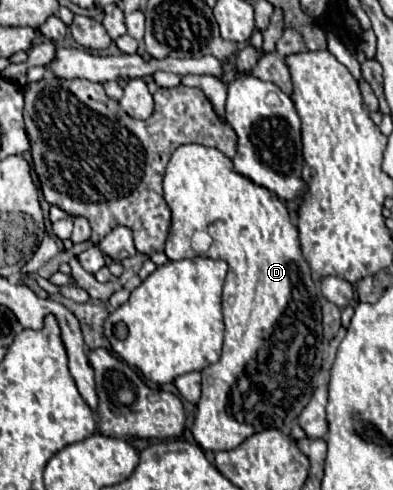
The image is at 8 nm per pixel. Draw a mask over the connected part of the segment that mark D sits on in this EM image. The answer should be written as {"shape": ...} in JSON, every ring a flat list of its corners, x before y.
{"shape":[[186,144,186,146,180,146,168,166,166,166,166,176,164,176,164,198,172,210,172,228,170,228,170,234,168,234,168,240,166,240,166,256,170,260,184,260,184,258,194,258,196,252,192,250,190,246,190,238,196,230,206,230,210,236,212,236,212,246,210,250,206,252,208,258,216,258,216,260,224,260,228,262,228,278,226,278,226,284,224,284,224,294,222,294,222,314,224,314,224,324,226,324,226,330,224,330,224,350,222,350,222,356,216,364,208,366,202,370,202,398,198,402,198,410,196,410,196,422,194,422,194,428,192,428,192,434,196,438,196,442,204,448,204,450,212,450,212,452,218,452,218,450,232,450,236,448,238,444,242,444,246,438,250,438,252,434,256,432,262,432,262,430,268,430,268,428,278,428,278,430,284,430,288,432,292,422,300,416,302,408,306,408,306,404,310,402,310,396,312,392,322,384,326,384,326,370,322,370,322,362,324,362,324,356,326,356,326,348,324,348,324,332,322,332,322,308,320,308,320,300,318,300,318,290,316,290,316,282,312,280,310,276,310,266,306,264,304,256,302,256,302,250,300,250,300,242,298,242,298,228,292,226,290,222,290,214,286,210,286,206,272,194,268,192,266,188,262,186,256,186,252,184,248,178,236,174,232,170,232,160,228,156,224,156,220,150,216,148,206,148,206,146,200,146,200,144]]}

